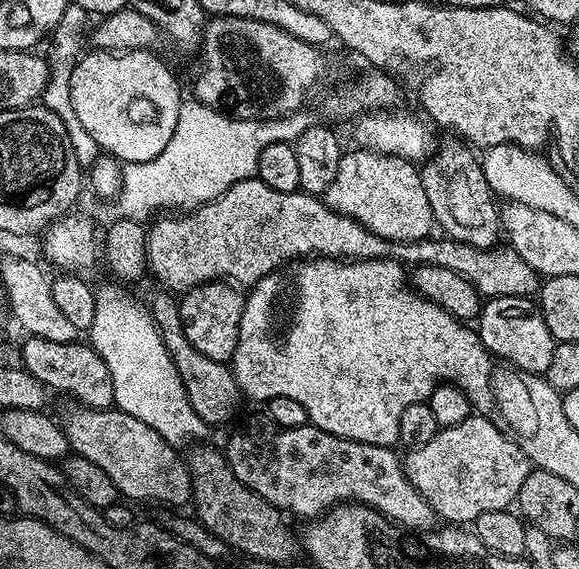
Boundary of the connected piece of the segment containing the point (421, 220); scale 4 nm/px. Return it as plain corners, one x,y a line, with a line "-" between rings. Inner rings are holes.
367,149
343,152
340,171
336,171
324,200
332,211
359,221
385,241
425,241
431,236
430,229
435,228
419,166
402,157
386,157

